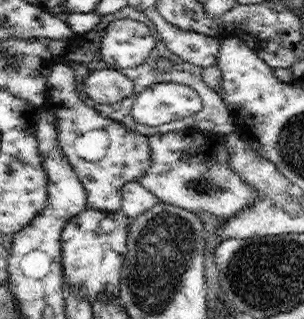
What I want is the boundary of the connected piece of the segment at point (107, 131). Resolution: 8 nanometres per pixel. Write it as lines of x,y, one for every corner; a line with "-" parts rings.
57,60
47,79
46,102
43,107
55,117
58,145
83,183
88,207
105,212
118,212
126,182
143,176
152,166
152,148
143,133
126,129
123,124
105,117
79,96
74,70

